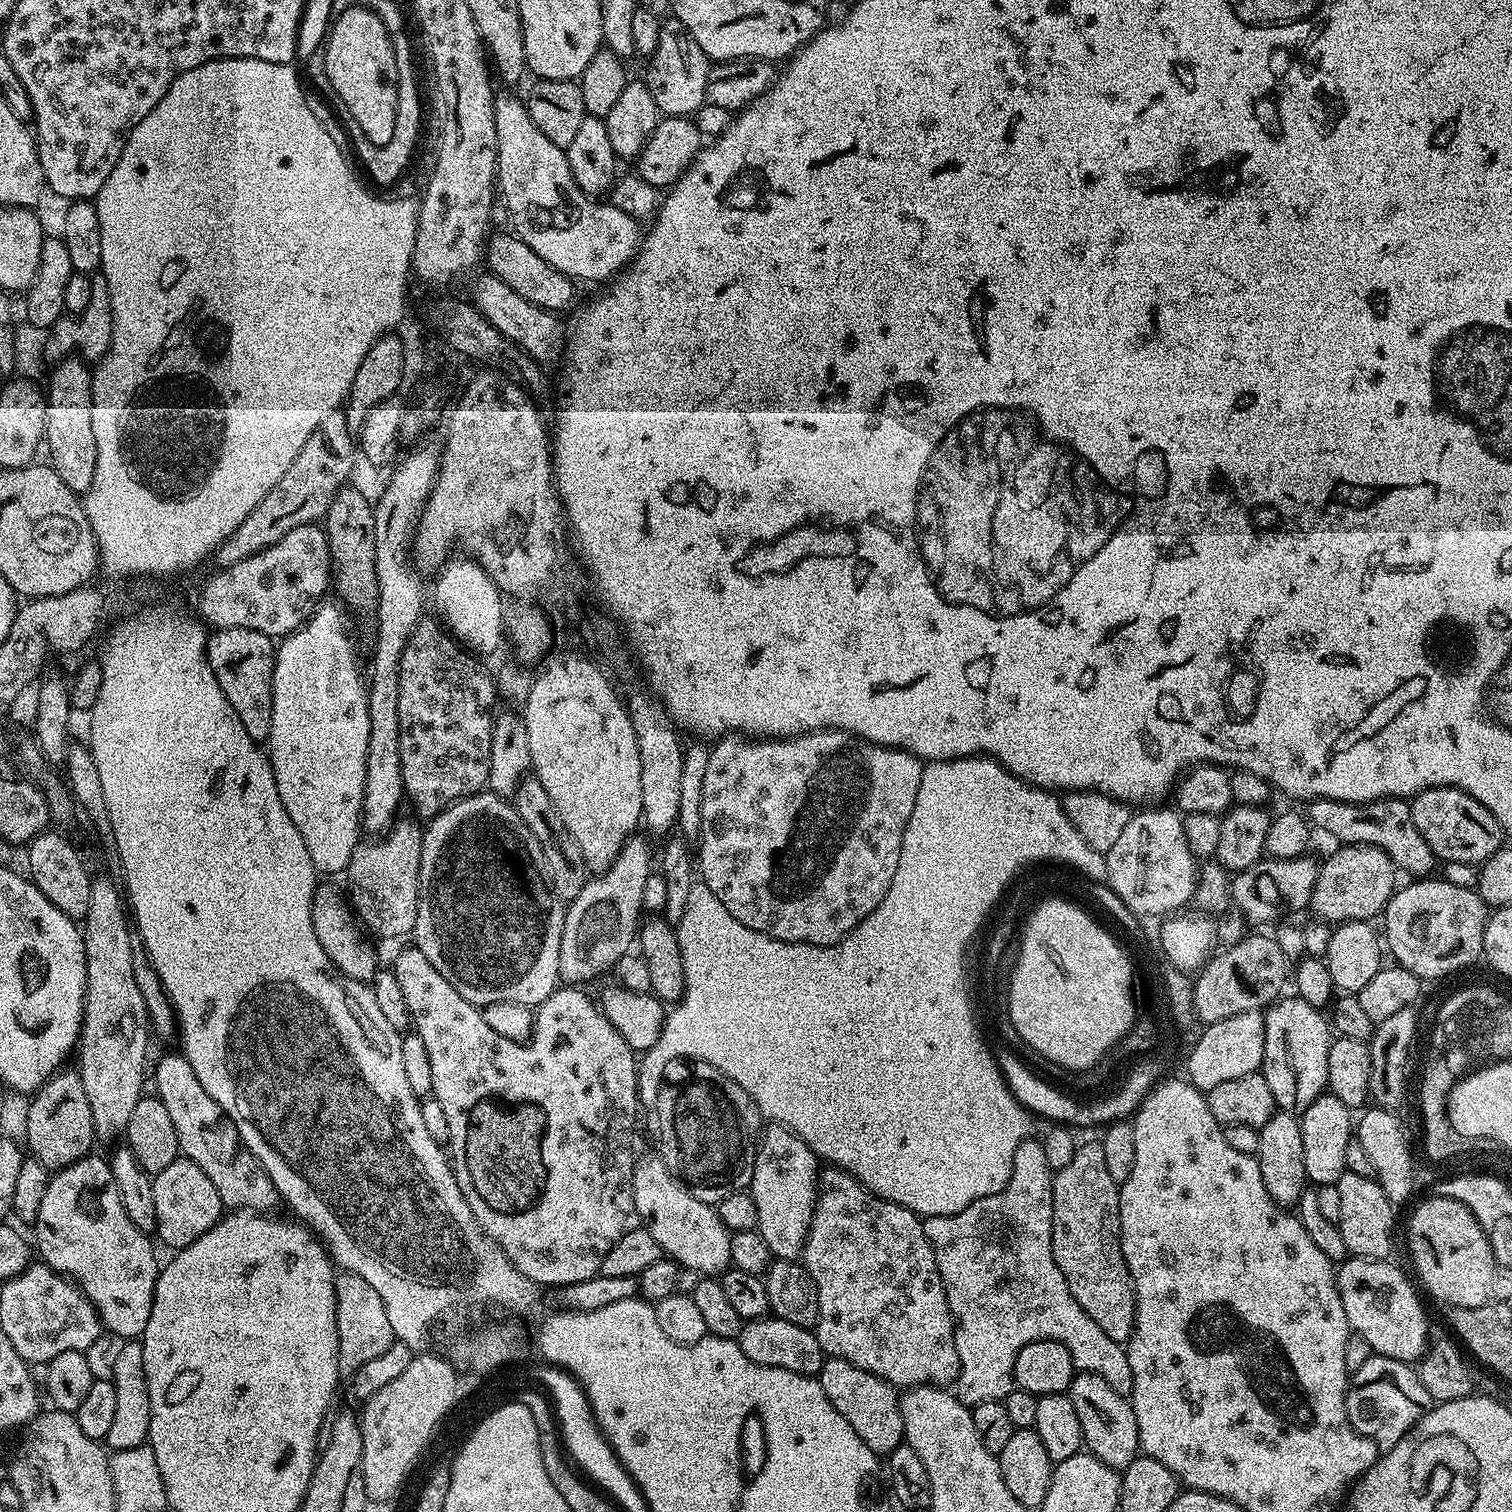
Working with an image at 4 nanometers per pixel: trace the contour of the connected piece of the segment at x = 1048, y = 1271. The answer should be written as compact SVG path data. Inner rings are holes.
M1029 1138L1018 1146L1014 1154L1014 1166L1006 1186L998 1190L998 1194L990 1194L962 1210L958 1214L949 1216L930 1216L924 1220L926 1238L934 1250L934 1258L938 1266L938 1274L944 1283L948 1305L952 1311L952 1321L954 1322L954 1346L958 1346L958 1362L960 1363L960 1377L954 1382L954 1391L960 1401L969 1406L975 1406L982 1402L994 1402L995 1400L1004 1401L1011 1394L1014 1387L1014 1362L1018 1358L1018 1350L1022 1346L1030 1346L1030 1342L1039 1340L1057 1340L1070 1350L1070 1358L1074 1358L1074 1366L1082 1372L1093 1372L1102 1374L1118 1394L1131 1397L1132 1387L1134 1386L1134 1374L1130 1374L1130 1358L1128 1357L1125 1345L1114 1342L1105 1332L1099 1328L1098 1322L1078 1306L1078 1301L1074 1299L1074 1294L1070 1294L1070 1286L1066 1286L1066 1278L1062 1278L1062 1270L1058 1270L1058 1262L1054 1262L1054 1250L1052 1249L1052 1178L1053 1170L1050 1162L1046 1162L1046 1150L1039 1139Z

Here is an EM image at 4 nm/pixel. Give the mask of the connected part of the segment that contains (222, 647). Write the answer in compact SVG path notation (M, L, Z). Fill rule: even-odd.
M218 628L208 637L208 664L222 686L222 694L234 706L246 734L258 742L267 741L272 717L272 675L276 661L273 637L249 628Z

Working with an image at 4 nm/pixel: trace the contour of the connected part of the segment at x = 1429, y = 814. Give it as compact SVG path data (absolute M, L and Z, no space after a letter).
M1427 788L1417 792L1410 800L1414 826L1426 838L1426 846L1440 862L1470 862L1477 866L1490 854L1497 852L1506 837L1498 818L1478 798L1466 794L1461 788Z

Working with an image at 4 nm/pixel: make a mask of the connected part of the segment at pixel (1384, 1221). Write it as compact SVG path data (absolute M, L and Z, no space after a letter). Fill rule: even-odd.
M1347 1170L1336 1179L1335 1186L1339 1195L1340 1233L1349 1253L1352 1256L1365 1256L1368 1260L1391 1257L1392 1231L1396 1228L1397 1209L1390 1202L1390 1198L1386 1198L1386 1190L1382 1190L1375 1178L1363 1177Z

